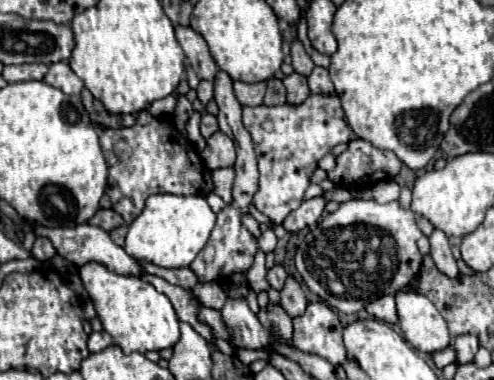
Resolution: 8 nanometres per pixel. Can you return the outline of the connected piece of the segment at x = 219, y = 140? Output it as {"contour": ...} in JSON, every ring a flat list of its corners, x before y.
{"contour":[[214,132,206,140,206,148,202,150,202,160,204,160,206,168,210,168,210,170,232,166,236,160,234,142,224,132]]}

